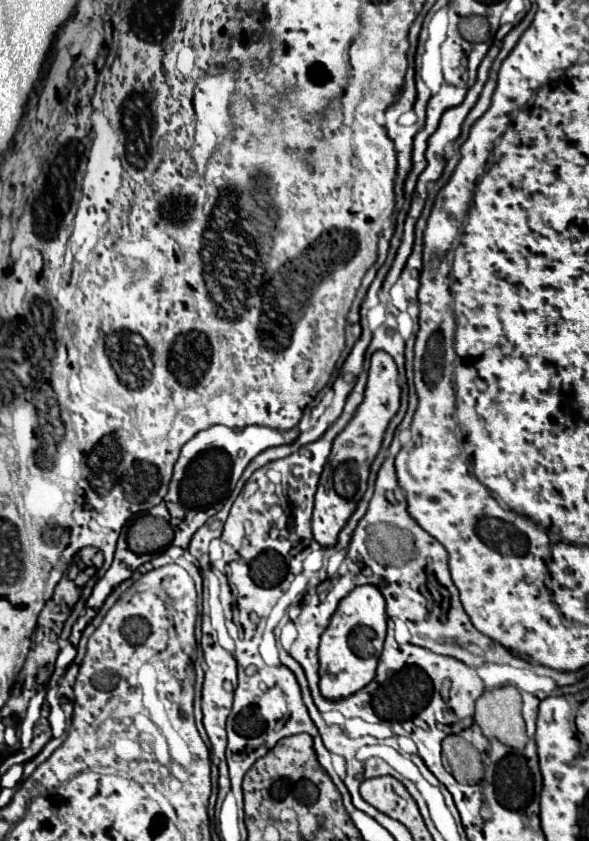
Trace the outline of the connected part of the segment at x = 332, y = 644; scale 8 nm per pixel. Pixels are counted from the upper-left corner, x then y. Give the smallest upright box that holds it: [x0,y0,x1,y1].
[319,586,387,700]

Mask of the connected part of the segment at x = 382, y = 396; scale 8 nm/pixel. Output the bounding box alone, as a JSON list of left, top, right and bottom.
[313,352,401,548]

